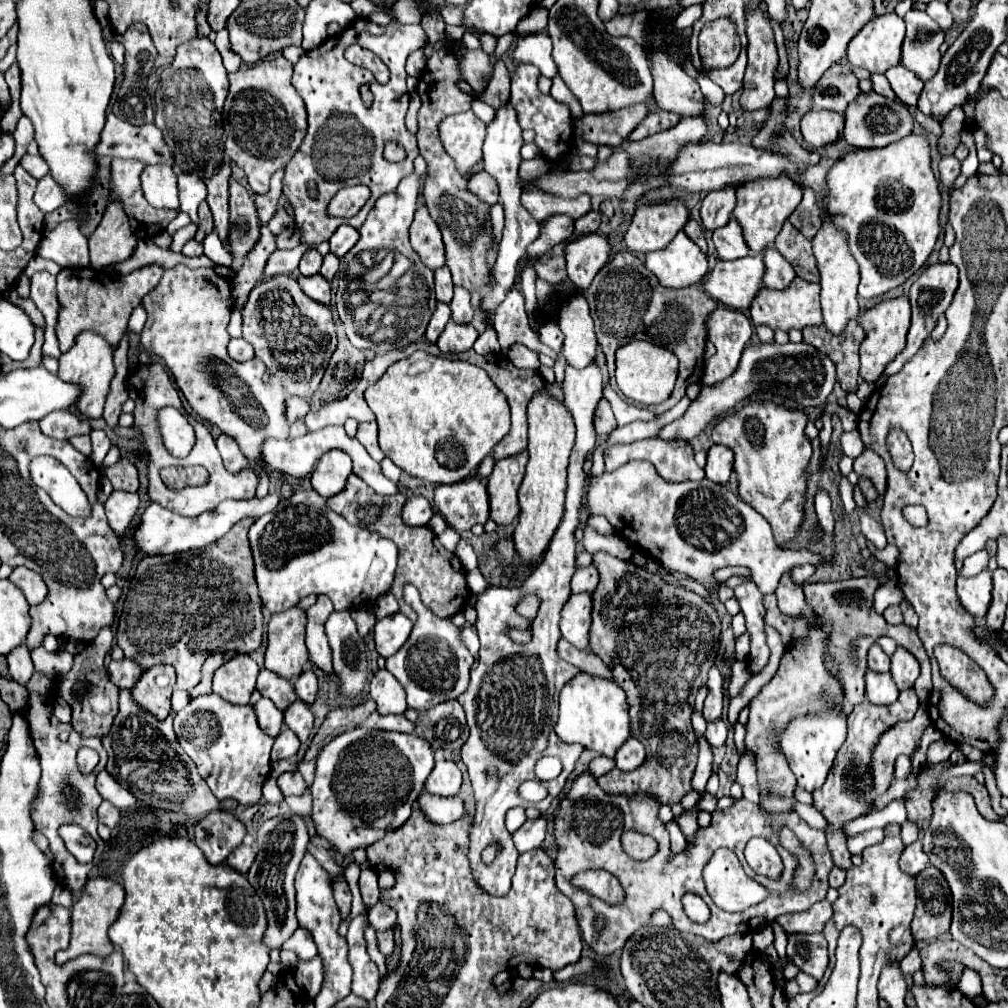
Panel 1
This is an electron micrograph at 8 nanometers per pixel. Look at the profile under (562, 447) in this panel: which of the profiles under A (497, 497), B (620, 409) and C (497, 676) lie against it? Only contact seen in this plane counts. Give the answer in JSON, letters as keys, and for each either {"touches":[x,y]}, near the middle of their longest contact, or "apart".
{"A":{"touches":[521,483]},"B":"apart","C":{"touches":[566,468]}}

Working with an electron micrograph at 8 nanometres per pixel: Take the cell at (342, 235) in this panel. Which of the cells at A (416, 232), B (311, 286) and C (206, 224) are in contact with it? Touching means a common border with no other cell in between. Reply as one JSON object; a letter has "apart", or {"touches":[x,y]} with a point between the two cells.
{"A":"apart","B":"apart","C":"apart"}

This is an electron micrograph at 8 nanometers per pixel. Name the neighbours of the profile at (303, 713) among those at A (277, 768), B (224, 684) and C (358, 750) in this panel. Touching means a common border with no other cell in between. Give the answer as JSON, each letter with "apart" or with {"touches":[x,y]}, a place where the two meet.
{"A":"apart","B":"apart","C":"apart"}

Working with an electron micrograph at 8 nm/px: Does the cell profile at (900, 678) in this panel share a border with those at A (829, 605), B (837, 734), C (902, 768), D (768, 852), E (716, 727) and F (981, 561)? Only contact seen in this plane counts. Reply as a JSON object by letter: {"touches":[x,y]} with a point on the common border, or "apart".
{"A":{"touches":[915,658]},"B":"apart","C":"apart","D":"apart","E":"apart","F":"apart"}

